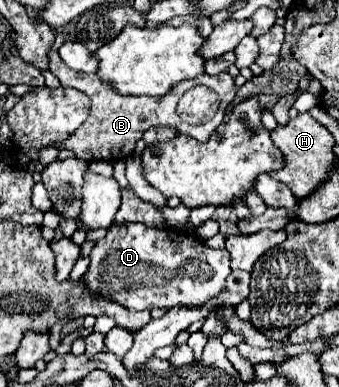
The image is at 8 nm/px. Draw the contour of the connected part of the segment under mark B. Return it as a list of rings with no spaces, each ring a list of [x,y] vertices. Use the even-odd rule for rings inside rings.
[[[49,50],[49,70],[59,78],[61,86],[77,88],[77,90],[85,92],[91,98],[91,114],[83,122],[83,126],[79,126],[79,130],[75,130],[67,140],[53,144],[59,150],[73,150],[75,158],[81,158],[85,162],[91,162],[91,160],[109,160],[109,162],[127,160],[133,154],[135,144],[137,144],[137,140],[141,140],[143,132],[147,128],[153,128],[153,126],[173,126],[177,130],[177,134],[185,134],[185,136],[197,138],[199,142],[207,142],[211,138],[211,134],[223,122],[225,108],[237,98],[237,88],[233,84],[233,78],[227,72],[221,72],[217,76],[199,74],[199,76],[187,80],[187,82],[181,82],[181,84],[173,86],[165,96],[148,97],[115,94],[115,90],[111,90],[111,86],[103,86],[103,82],[99,82],[99,78],[95,78],[95,74],[79,74],[75,70],[71,70],[69,66],[65,66],[63,60],[59,58],[59,54],[55,50]],[[197,84],[203,84],[203,86],[211,88],[213,92],[217,92],[221,104],[219,104],[219,110],[213,116],[213,120],[209,120],[209,122],[205,122],[201,126],[191,126],[191,124],[185,124],[177,116],[175,106],[177,106],[179,98],[185,94],[185,90],[189,90],[189,88],[193,88]]]

